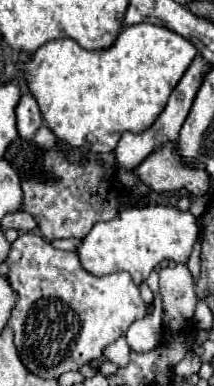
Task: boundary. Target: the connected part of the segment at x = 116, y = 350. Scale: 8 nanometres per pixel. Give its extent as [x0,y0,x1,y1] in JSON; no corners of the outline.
[103,337,130,367]

